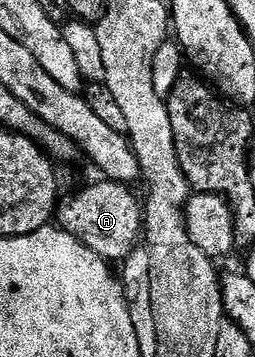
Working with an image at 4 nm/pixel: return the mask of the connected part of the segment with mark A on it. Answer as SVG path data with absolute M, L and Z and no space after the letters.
M99 179L99 182L75 192L69 199L65 197L59 201L56 222L107 262L122 262L138 246L145 229L142 202L130 191L124 183Z

